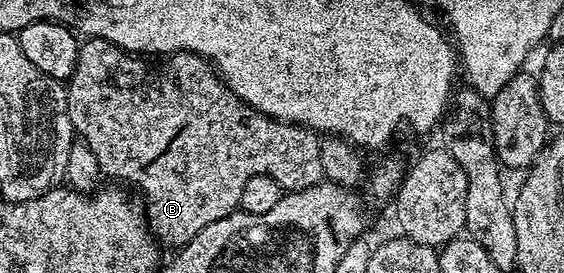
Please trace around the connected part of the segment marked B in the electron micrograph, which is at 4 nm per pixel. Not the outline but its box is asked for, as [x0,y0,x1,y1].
[66,37,323,249]

